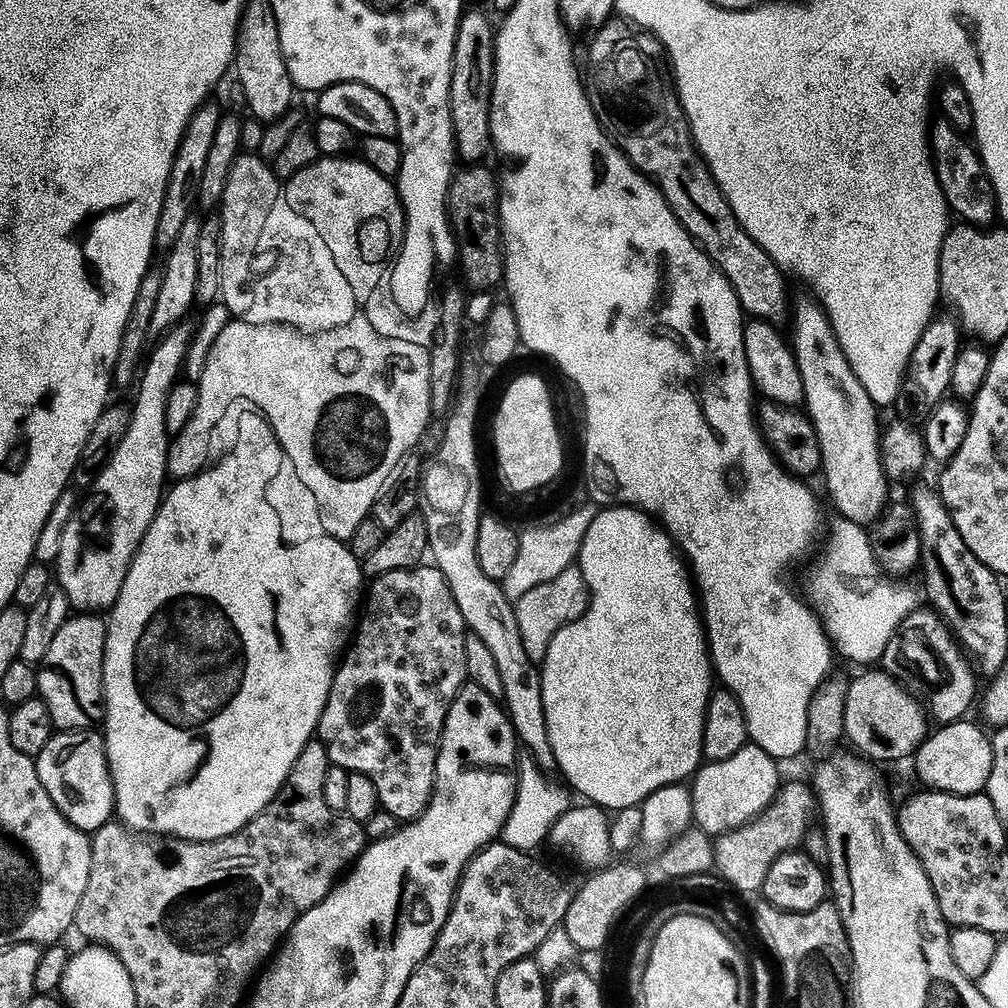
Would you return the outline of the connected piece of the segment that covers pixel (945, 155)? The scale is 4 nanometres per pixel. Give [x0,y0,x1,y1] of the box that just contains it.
[930,118,998,225]

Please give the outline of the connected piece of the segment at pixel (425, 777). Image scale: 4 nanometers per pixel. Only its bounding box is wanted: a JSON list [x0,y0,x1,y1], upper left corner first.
[318,566,468,822]

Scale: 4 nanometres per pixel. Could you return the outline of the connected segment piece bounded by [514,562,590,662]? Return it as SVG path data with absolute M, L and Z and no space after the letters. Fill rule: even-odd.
M574 562L562 574L550 578L550 582L542 582L542 586L534 586L534 590L526 590L522 598L514 601L518 634L522 636L522 647L527 656L537 662L546 658L546 650L550 650L550 642L562 626L574 622L588 608L590 593L588 583L582 574L579 563Z

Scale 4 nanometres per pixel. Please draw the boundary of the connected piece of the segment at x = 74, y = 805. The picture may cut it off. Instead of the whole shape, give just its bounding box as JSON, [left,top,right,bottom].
[34,728,116,834]

